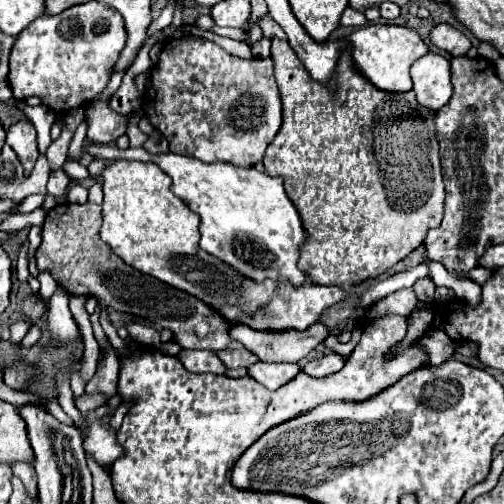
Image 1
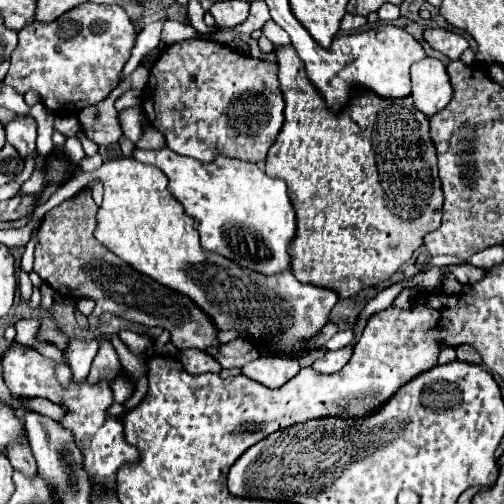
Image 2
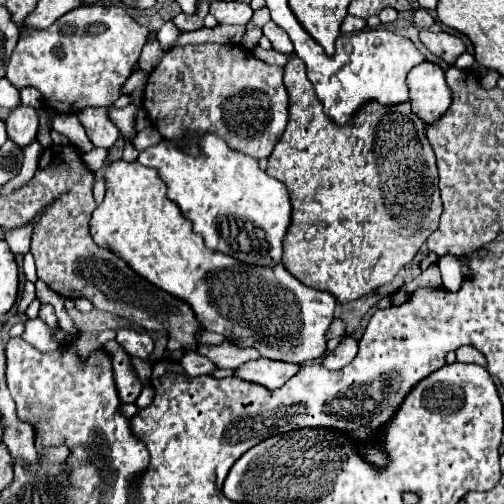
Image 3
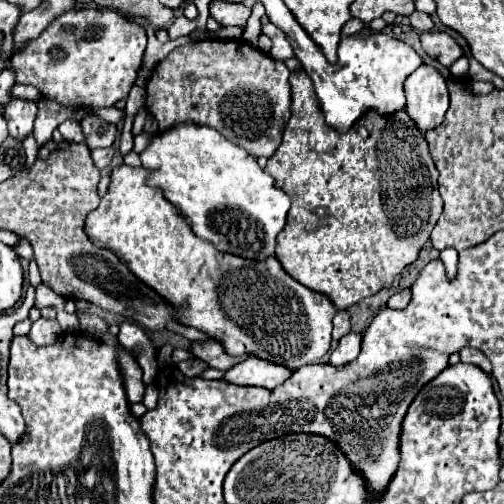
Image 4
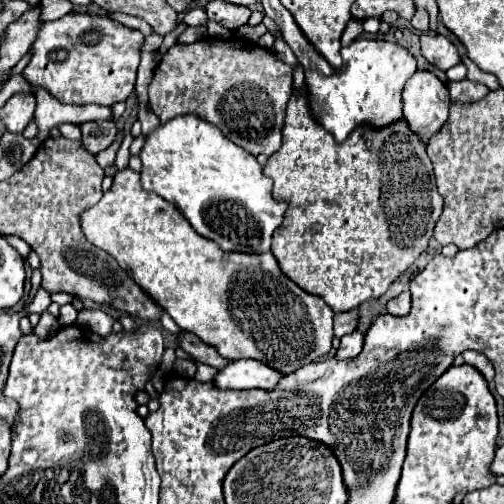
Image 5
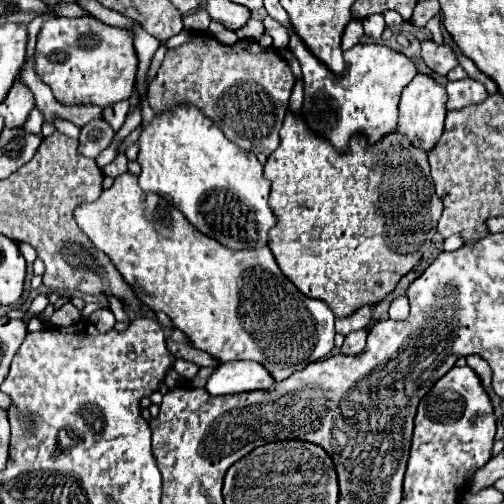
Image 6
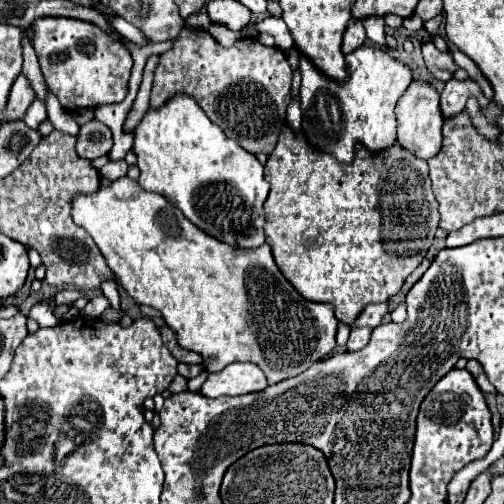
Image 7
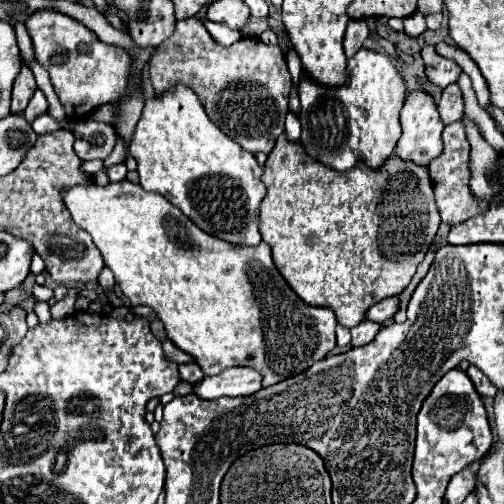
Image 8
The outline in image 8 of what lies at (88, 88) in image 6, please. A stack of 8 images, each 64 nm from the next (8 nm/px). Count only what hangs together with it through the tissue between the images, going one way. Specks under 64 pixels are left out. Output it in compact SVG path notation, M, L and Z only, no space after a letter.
M40 10L26 20L28 34L34 44L36 60L50 76L50 82L72 122L88 116L102 104L118 104L130 76L130 56L126 50L104 44L84 24L56 10Z

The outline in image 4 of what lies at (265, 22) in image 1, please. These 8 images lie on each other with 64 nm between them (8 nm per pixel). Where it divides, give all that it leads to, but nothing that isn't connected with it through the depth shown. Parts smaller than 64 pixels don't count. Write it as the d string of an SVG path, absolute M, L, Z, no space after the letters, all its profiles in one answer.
M268 22L268 24L262 26L261 32L272 40L272 50L270 50L270 54L272 54L276 60L292 58L292 46L288 44L288 38L284 36L284 32L282 32L278 26L274 26L272 22Z

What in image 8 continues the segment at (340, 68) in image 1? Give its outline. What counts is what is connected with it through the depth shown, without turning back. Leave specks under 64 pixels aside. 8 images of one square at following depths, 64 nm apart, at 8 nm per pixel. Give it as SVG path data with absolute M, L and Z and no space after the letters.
M280 134L278 140L276 140L276 146L274 150L268 154L268 160L264 164L264 174L262 174L262 180L268 188L268 194L266 198L262 200L260 204L260 234L262 234L262 240L272 248L272 258L274 258L274 264L276 268L280 270L280 274L286 278L286 282L292 286L292 290L306 302L306 304L312 304L312 306L330 306L336 314L336 320L338 324L346 326L346 328L352 328L356 324L360 324L364 320L364 314L366 310L388 298L388 296L396 296L400 294L410 278L414 276L418 264L424 260L434 236L436 236L436 230L440 226L440 214L438 214L438 208L436 208L436 202L434 202L434 194L432 194L432 184L430 184L430 176L428 176L428 168L426 166L420 166L412 160L404 160L400 156L390 156L380 168L370 168L368 164L364 162L358 162L352 170L346 170L346 172L336 172L334 168L326 166L326 164L320 164L318 160L312 160L306 152L304 152L304 146L300 142L292 142L288 140L286 134Z

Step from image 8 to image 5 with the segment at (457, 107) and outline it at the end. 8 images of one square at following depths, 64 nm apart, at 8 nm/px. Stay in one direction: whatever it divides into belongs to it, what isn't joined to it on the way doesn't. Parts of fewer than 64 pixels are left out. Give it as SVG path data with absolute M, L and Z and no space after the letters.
M472 80L450 82L448 90L450 90L450 96L454 102L476 102L476 100L482 100L490 92L488 86L476 84Z

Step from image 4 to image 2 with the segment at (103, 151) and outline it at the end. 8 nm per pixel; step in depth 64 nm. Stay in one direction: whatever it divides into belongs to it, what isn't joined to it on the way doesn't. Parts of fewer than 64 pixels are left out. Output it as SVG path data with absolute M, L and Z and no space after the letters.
M96 154L96 156L92 156L92 158L80 160L80 168L82 168L84 172L94 172L94 170L98 170L98 168L102 166L102 162L104 162L102 154Z

